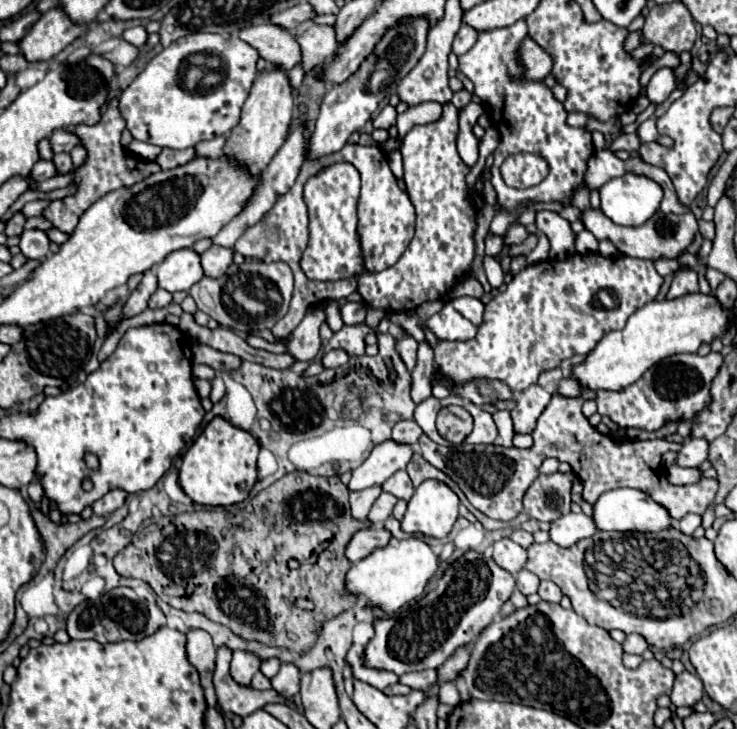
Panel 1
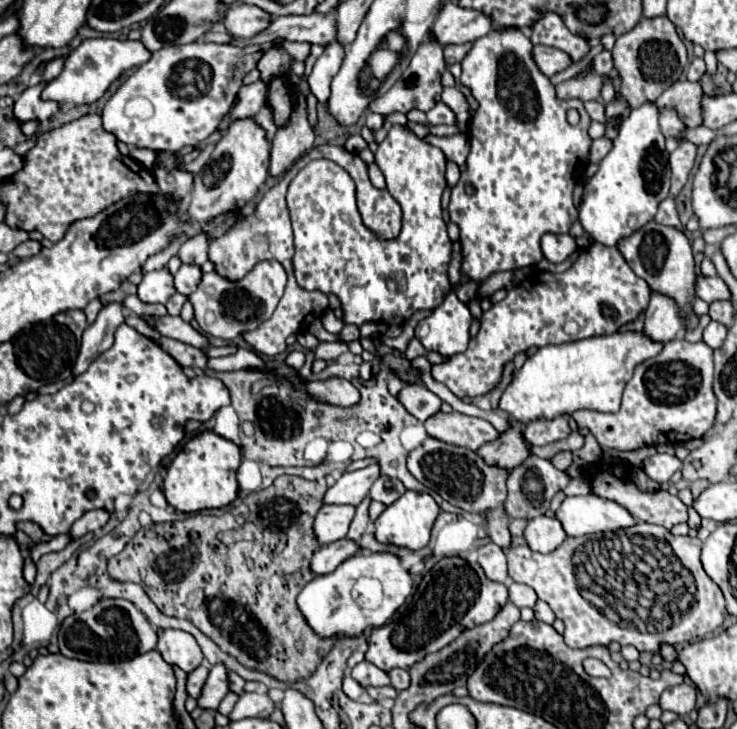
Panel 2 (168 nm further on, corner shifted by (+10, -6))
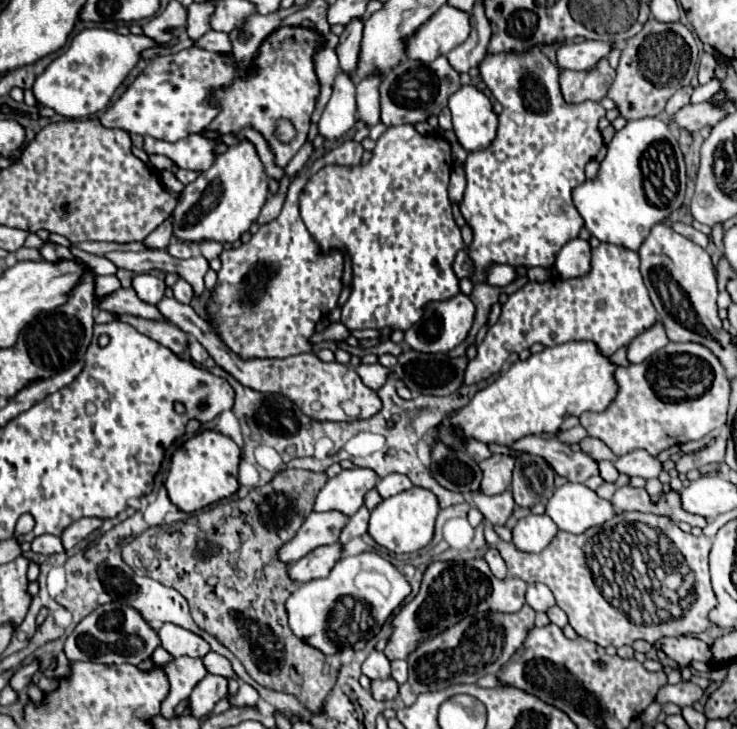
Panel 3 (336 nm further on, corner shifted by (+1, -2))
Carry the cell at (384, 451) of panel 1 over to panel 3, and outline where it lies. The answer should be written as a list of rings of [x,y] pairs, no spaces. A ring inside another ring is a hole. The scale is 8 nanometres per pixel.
[[[343,469],[337,477],[329,479],[319,491],[315,511],[337,509],[345,515],[353,515],[365,501],[365,493],[377,485],[379,477],[373,469]]]

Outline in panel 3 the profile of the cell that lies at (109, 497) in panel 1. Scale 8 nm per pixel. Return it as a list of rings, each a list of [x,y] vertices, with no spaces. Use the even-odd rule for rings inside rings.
[[[83,517],[79,521],[75,521],[73,525],[69,525],[63,535],[61,541],[65,545],[65,549],[73,549],[81,539],[85,539],[89,533],[93,533],[95,529],[99,529],[103,523],[103,519],[95,519],[95,517]]]

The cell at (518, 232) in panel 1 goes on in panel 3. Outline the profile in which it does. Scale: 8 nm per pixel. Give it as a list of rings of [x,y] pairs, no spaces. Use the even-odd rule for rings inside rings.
[[[531,47],[527,51],[521,51],[521,53],[515,53],[515,51],[501,51],[501,53],[487,53],[483,63],[479,63],[479,73],[481,73],[481,79],[485,81],[485,85],[489,87],[491,95],[503,105],[503,113],[499,115],[499,125],[497,125],[497,135],[495,139],[491,141],[491,147],[485,147],[483,151],[473,151],[469,153],[467,161],[465,161],[465,173],[467,173],[467,189],[465,189],[465,195],[463,195],[463,201],[459,203],[459,209],[467,221],[467,225],[471,227],[473,231],[473,243],[469,245],[469,257],[473,261],[473,275],[469,277],[473,283],[483,283],[485,281],[485,271],[487,267],[491,267],[491,263],[499,263],[499,265],[511,265],[511,267],[517,267],[517,265],[523,265],[523,267],[553,267],[555,263],[555,255],[559,253],[559,249],[575,239],[583,227],[583,217],[579,215],[577,207],[573,205],[573,189],[579,187],[583,181],[585,181],[585,165],[595,159],[597,151],[601,149],[603,145],[603,139],[601,139],[601,133],[599,133],[599,119],[605,117],[605,109],[601,107],[601,103],[567,103],[561,95],[561,89],[559,89],[559,67],[553,65],[541,51],[541,47]]]

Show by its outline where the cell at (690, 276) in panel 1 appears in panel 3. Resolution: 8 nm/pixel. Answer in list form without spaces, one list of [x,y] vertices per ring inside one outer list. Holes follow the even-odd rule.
[[[655,321],[653,327],[649,327],[647,331],[643,331],[643,335],[637,335],[631,345],[629,345],[629,353],[627,359],[631,363],[641,363],[645,361],[649,355],[653,355],[655,351],[659,351],[661,347],[665,347],[669,343],[665,327],[661,321]]]

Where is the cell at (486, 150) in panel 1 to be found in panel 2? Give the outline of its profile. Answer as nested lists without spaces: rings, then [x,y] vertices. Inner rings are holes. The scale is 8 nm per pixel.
[[[458,133],[458,135],[452,135],[452,137],[436,137],[436,135],[430,135],[426,137],[424,141],[430,141],[432,145],[440,147],[442,153],[448,157],[448,161],[454,161],[456,165],[464,165],[466,163],[466,157],[470,153],[470,143],[468,143],[468,137]]]

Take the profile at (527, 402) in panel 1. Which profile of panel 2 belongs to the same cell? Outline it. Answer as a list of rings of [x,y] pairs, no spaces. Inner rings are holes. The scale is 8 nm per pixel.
[[[512,423],[512,427],[502,433],[502,439],[498,439],[498,443],[486,443],[476,453],[492,467],[500,467],[504,471],[514,469],[528,455],[522,439],[522,427],[518,427],[518,423]]]

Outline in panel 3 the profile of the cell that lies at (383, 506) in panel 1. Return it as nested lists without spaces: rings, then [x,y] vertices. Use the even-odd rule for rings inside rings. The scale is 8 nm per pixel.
[[[361,507],[351,519],[349,519],[349,523],[345,525],[345,529],[343,529],[343,533],[341,533],[341,537],[339,537],[339,541],[341,543],[347,543],[349,539],[353,539],[353,537],[359,537],[359,535],[365,535],[367,533],[367,523],[369,523],[369,509],[367,507]]]

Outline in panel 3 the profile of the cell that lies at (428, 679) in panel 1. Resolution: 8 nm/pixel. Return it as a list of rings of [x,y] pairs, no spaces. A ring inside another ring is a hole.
[[[393,661],[391,663],[391,677],[397,683],[405,683],[407,681],[407,661]]]

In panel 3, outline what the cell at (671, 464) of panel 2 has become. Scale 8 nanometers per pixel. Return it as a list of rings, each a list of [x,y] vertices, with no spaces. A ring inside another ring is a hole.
[[[637,449],[633,453],[627,453],[627,455],[621,455],[617,461],[615,461],[615,467],[619,473],[625,473],[625,475],[639,475],[643,479],[651,479],[651,477],[659,477],[659,473],[663,471],[663,463],[643,451],[643,449]]]

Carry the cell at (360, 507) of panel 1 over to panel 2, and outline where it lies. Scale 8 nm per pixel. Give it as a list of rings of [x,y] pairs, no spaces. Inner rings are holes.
[[[322,505],[322,509],[314,517],[314,537],[320,545],[328,545],[332,541],[344,539],[350,527],[350,519],[354,517],[354,507],[346,505]]]

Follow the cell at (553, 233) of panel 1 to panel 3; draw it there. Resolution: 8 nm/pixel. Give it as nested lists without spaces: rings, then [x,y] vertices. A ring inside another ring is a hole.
[[[571,239],[565,243],[557,255],[555,271],[559,277],[581,277],[589,271],[589,259],[591,259],[591,247],[585,239]]]

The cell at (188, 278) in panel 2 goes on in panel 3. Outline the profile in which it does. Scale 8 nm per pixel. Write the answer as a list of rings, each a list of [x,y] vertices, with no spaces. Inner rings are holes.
[[[179,279],[175,285],[173,285],[173,295],[177,301],[181,303],[189,303],[193,299],[193,287],[185,281],[185,279]]]

